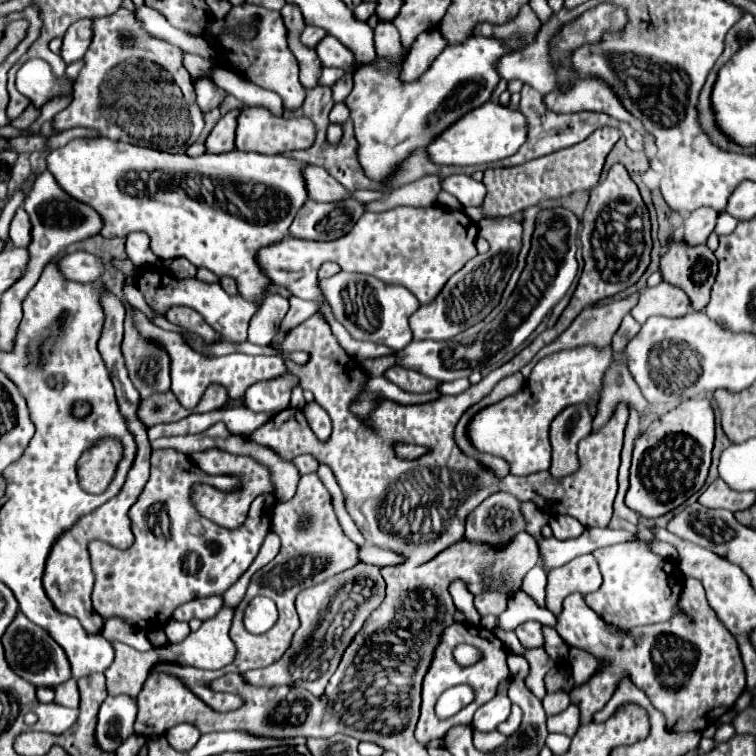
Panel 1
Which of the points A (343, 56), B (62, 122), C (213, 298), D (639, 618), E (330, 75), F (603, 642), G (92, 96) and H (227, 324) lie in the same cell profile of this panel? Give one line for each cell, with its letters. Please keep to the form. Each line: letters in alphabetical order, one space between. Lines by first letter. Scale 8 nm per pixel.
A
B G
C H
D
E
F

